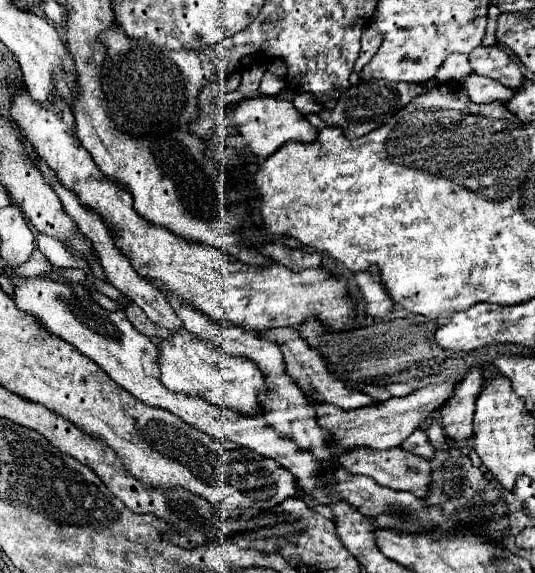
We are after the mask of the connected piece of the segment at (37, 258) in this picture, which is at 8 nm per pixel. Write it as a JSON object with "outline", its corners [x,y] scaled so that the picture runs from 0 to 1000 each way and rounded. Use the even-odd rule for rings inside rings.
{"outline":[[[64,436],[52,455],[30,468],[30,475],[43,482],[56,478],[77,478],[79,482],[90,478],[93,468],[97,469],[97,462],[92,454],[73,436]]]}

